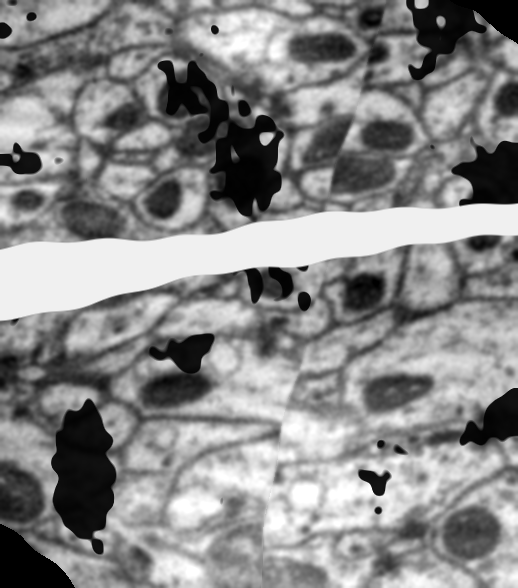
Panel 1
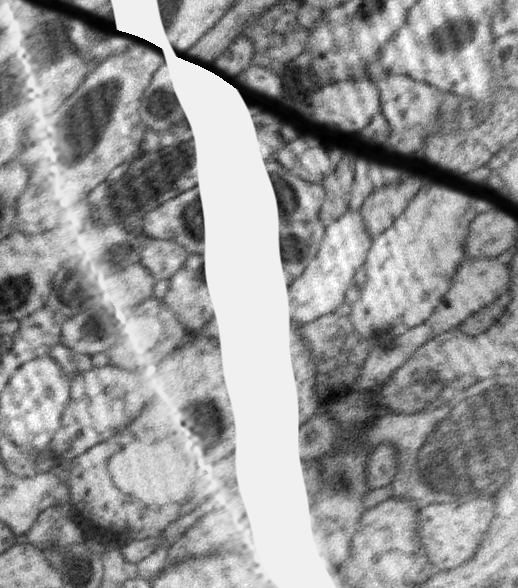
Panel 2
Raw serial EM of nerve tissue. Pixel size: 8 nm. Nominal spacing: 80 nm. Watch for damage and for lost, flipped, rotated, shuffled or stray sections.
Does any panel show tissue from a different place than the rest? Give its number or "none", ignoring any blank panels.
none

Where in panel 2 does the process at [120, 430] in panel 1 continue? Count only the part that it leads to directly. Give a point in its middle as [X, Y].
[489, 235]

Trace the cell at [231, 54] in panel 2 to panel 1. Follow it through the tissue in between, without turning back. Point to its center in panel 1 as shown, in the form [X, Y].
[128, 65]

